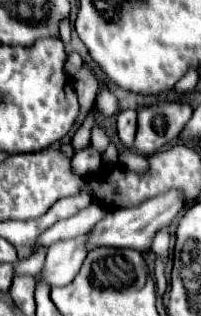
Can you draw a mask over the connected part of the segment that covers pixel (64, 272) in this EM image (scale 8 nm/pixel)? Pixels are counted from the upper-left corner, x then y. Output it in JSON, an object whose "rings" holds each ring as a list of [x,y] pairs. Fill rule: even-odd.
{"rings":[[[84,237],[56,243],[48,249],[44,267],[36,275],[36,283],[46,283],[50,289],[70,283],[80,271],[86,253],[88,251],[84,247]]]}

